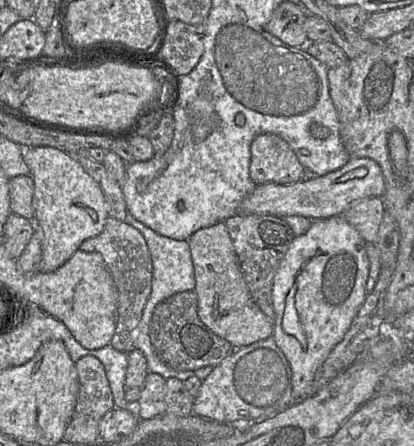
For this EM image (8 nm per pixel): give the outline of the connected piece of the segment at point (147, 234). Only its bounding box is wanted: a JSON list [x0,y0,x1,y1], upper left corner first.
[124,209,214,381]

